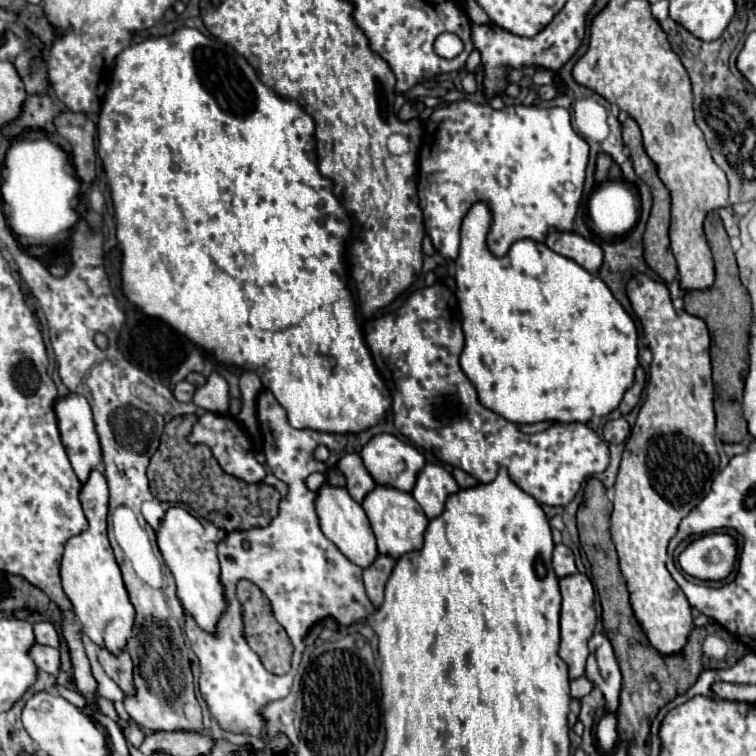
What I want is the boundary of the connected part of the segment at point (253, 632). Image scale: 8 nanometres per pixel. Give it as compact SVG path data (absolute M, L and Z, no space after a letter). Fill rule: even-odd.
M241 580L237 584L237 594L239 594L239 600L243 604L245 638L247 638L249 646L259 654L263 666L269 672L287 674L291 670L293 646L291 646L291 640L289 640L287 632L279 626L279 622L275 622L275 616L273 616L273 610L271 610L271 602L267 602L267 596L259 590L259 586L255 586L253 582L247 582L247 580Z

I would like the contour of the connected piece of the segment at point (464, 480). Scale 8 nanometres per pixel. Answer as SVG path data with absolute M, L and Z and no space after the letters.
M455 468L455 470L453 470L453 476L455 476L455 480L457 480L459 488L471 488L471 486L477 486L477 480L475 480L473 476L469 476L467 472L459 470L459 468Z

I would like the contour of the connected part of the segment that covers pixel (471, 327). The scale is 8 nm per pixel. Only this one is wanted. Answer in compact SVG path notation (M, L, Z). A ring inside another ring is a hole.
M485 202L475 204L461 226L461 250L459 256L455 260L455 280L457 280L457 302L463 314L463 332L465 332L465 348L461 352L459 364L463 368L463 372L467 374L467 378L473 382L473 386L477 388L477 396L479 402L493 410L495 414L503 416L505 420L513 422L513 424L535 424L535 422L561 422L561 424L571 424L571 422L583 422L587 424L593 416L607 416L609 412L613 412L623 394L631 388L633 380L635 380L635 368L637 368L637 328L631 320L631 316L623 310L623 306L613 298L611 290L607 288L607 284L597 278L595 274L583 270L579 264L575 264L573 260L549 250L545 244L541 242L533 242L533 240L519 240L515 242L509 252L503 258L497 258L491 254L491 250L487 248L485 236L489 232L489 224L491 224L491 212L487 208Z

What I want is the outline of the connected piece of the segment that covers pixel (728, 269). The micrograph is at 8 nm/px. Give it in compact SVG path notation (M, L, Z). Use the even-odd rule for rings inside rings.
M709 244L713 250L715 260L715 286L719 290L727 290L727 294L719 294L715 286L709 288L711 298L693 298L691 292L685 294L685 312L703 318L707 328L711 330L711 364L713 364L713 382L719 392L721 400L715 400L715 414L717 414L717 436L725 444L741 442L747 434L747 422L741 412L741 396L743 396L743 374L747 372L749 362L749 328L751 328L751 302L745 286L739 280L737 262L731 262L731 246L729 244ZM745 290L745 292L743 292ZM691 294L691 298L689 298Z

